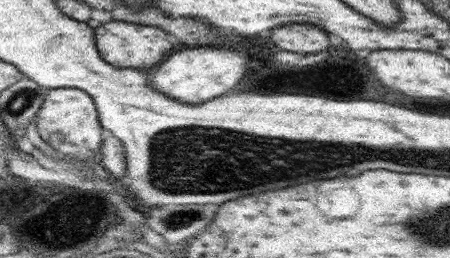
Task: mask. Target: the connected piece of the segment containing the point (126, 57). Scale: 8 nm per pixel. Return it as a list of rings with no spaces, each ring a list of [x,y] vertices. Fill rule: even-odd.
[[[109,21],[95,29],[97,35],[97,49],[101,57],[111,63],[113,67],[133,67],[133,69],[145,69],[153,67],[155,63],[161,63],[171,53],[173,45],[167,41],[167,33],[159,27],[147,27],[137,23],[125,23],[125,21]]]

